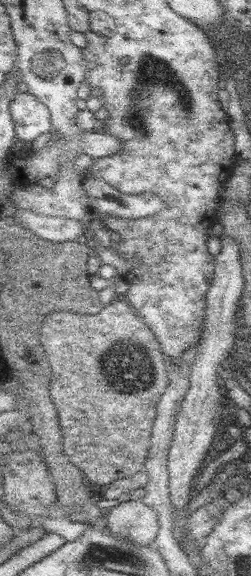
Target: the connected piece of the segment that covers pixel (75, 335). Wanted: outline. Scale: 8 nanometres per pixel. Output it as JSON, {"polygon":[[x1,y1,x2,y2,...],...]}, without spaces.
{"polygon":[[114,303,96,315,60,310,47,317,43,324,41,339,46,345,52,367,51,394,59,409,65,435,65,453,92,483,103,487,140,473,147,467,153,446,153,429,159,416,158,404,170,388,167,354,156,332,148,327,148,322,132,303,126,307]]}

